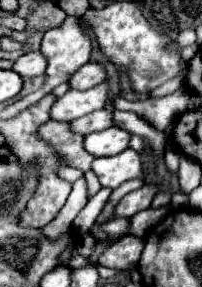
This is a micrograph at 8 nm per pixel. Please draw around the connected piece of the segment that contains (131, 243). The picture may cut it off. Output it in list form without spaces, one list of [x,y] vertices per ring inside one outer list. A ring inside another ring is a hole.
[[[122,236],[114,240],[114,244],[100,255],[98,263],[101,266],[120,271],[134,270],[140,260],[142,248],[144,248],[142,238]]]

